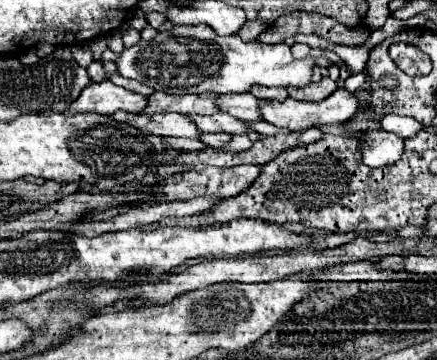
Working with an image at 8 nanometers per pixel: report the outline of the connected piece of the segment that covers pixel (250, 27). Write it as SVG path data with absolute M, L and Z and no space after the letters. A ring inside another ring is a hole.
M246 22L244 26L242 26L242 30L240 30L240 34L242 34L242 38L246 38L246 40L254 40L254 38L258 38L258 34L262 34L266 28L270 28L270 26L274 26L274 22Z

